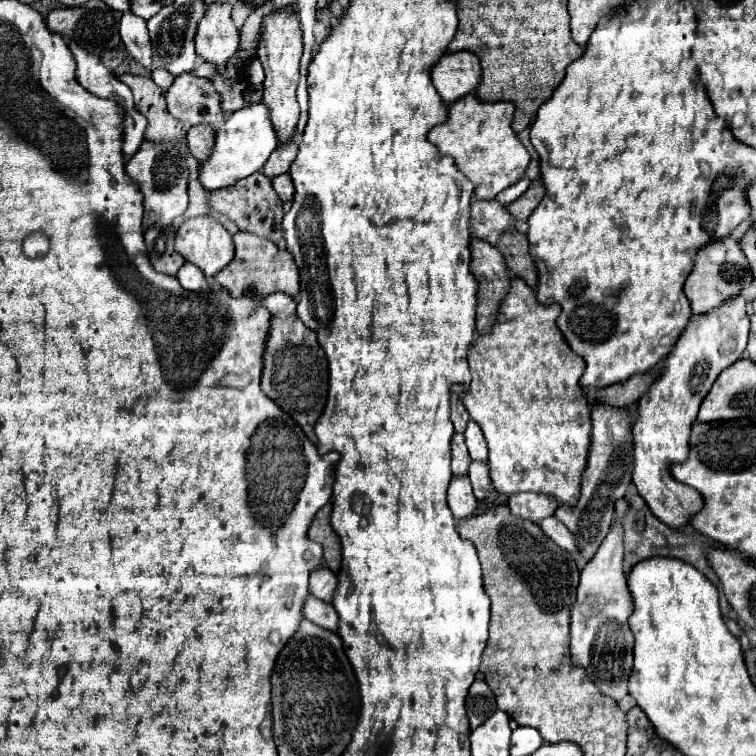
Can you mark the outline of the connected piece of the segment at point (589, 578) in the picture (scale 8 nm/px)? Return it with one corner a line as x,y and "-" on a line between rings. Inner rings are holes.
625,499
615,503
613,529
603,539
597,555
583,567
577,587
577,599
571,607
571,663
585,669
587,677
597,689
621,701
629,695
627,681
633,669
633,633
627,625
633,613
633,599
627,589
623,571
623,543
621,543
621,515
625,515

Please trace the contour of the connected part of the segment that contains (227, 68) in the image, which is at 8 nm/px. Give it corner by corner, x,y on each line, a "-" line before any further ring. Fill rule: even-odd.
233,55
227,63
218,66
215,75
211,77
213,87
221,95
221,109
225,115
231,115
237,109
247,107
243,93
248,90
249,82
246,71
240,69
239,57

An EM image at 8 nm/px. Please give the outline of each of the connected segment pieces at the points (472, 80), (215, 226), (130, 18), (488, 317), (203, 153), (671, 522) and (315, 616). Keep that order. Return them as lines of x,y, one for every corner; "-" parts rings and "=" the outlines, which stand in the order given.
457,51
445,53
437,65
431,67
431,79
445,105
475,93
481,81
481,65
475,53
=
191,217
175,231
175,251
213,279
233,259
233,239
217,219
=
125,11
119,23
119,35
133,59
139,61
147,71
151,71
151,39
145,19
133,15
131,11
=
473,237
471,249
471,273
479,281
477,291
477,331
485,333
493,325
497,307
509,289
509,273
503,255
491,243
=
197,125
187,131
187,145
191,155
203,163
205,157
209,157
215,143
215,131
209,125
=
733,295
699,319
691,319
681,333
673,351
665,357
659,379
639,399
633,423
633,485
645,499
653,515
673,529
689,523
691,515
701,509
701,495
671,477
671,465
683,463
689,455
689,433
697,411
711,385
723,369
741,359
749,341
751,321
747,315
745,295
=
311,593
307,595
307,599
303,603
303,617
307,617
309,621
313,621
329,631
337,631
337,613
335,613
333,605
317,599

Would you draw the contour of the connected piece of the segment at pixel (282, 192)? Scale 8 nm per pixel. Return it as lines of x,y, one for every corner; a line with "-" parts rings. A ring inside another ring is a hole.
285,173
285,175
277,175
273,177
273,187
279,195
279,199
285,203
285,201
291,201
293,199
293,193
295,193
295,187
291,183
291,177

